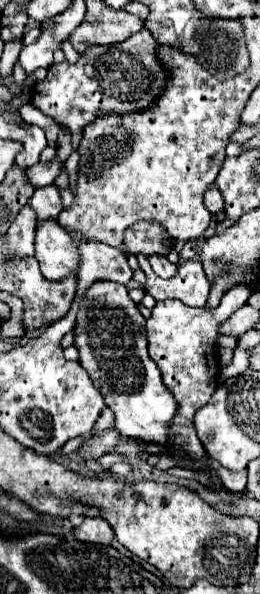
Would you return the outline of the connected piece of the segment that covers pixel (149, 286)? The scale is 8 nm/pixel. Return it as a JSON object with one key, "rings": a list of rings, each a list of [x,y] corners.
{"rings":[[[136,255],[142,271],[146,273],[146,293],[156,301],[180,299],[184,305],[204,307],[210,293],[210,283],[206,279],[202,264],[197,260],[188,260],[178,266],[176,277],[162,279],[156,277],[145,255]]]}

